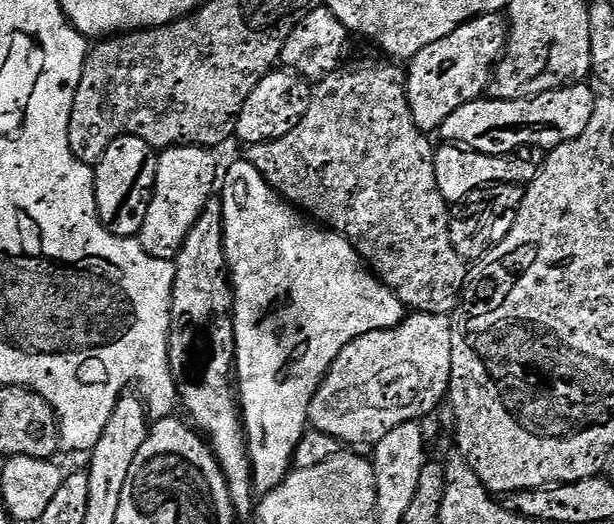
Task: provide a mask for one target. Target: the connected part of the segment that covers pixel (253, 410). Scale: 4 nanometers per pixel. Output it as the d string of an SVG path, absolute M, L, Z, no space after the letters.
M239 160L230 167L225 167L220 178L220 217L222 220L222 251L226 255L226 270L228 271L228 282L232 287L232 329L234 332L234 374L236 375L236 397L242 416L242 426L246 429L246 451L250 457L250 481L254 484L255 495L261 496L272 492L278 487L292 469L294 449L300 444L302 435L307 433L310 420L310 405L320 388L320 384L330 371L330 365L340 356L340 352L352 340L364 336L368 332L387 330L401 324L403 318L407 317L408 311L401 300L392 293L388 287L383 286L373 273L364 265L361 256L352 248L349 240L333 230L327 230L313 221L307 220L289 202L278 197L256 172L251 162Z

